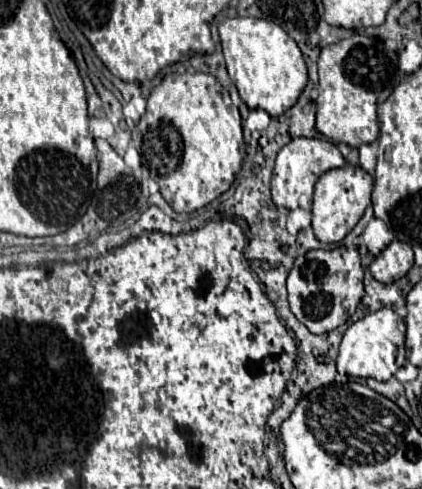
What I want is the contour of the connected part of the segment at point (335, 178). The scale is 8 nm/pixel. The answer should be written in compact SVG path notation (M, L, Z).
M342 166L328 170L322 174L316 182L316 190L312 203L312 229L314 236L324 242L340 242L362 218L364 210L370 206L370 194L372 194L374 180L368 172L364 172L360 166Z

